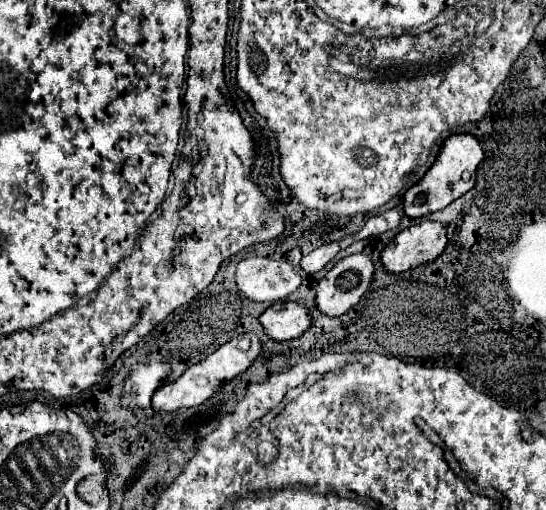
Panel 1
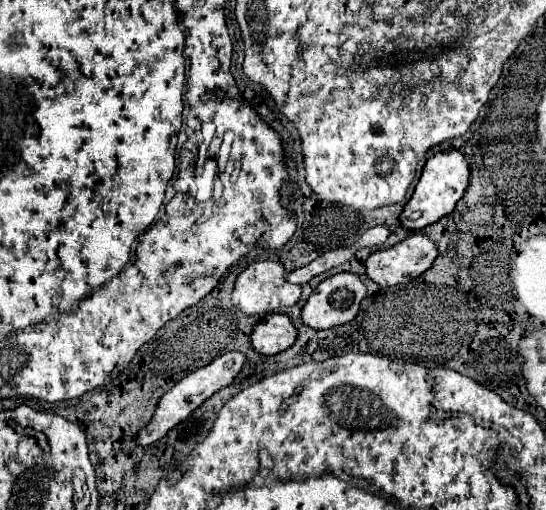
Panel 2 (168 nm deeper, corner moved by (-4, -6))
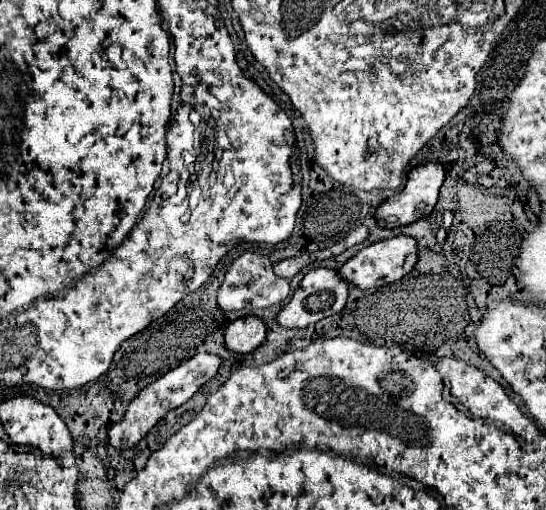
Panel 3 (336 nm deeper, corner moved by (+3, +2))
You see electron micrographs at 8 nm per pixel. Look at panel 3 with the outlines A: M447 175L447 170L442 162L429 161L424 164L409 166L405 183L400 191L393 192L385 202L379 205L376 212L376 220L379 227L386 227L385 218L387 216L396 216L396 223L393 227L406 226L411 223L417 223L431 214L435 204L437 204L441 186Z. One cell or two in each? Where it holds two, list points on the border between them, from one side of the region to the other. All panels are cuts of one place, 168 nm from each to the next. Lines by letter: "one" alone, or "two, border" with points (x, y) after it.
A: one

